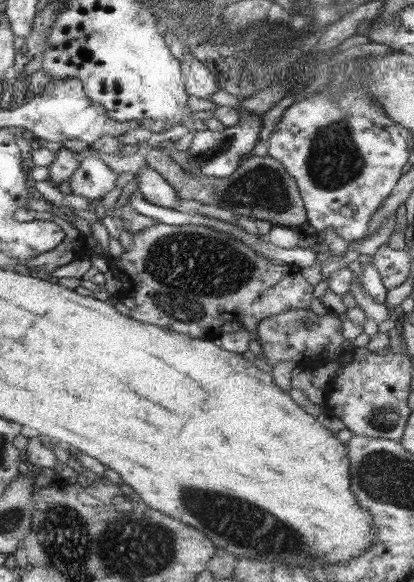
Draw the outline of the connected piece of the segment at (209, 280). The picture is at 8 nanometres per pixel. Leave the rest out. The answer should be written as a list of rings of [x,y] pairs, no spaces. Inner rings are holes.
[[[156,223],[150,227],[145,227],[142,231],[137,231],[134,233],[133,242],[128,249],[124,249],[122,255],[118,260],[108,259],[110,266],[110,272],[114,275],[118,281],[122,283],[122,288],[119,291],[118,298],[125,299],[132,297],[134,300],[134,310],[130,310],[129,316],[136,321],[141,323],[148,323],[158,327],[165,327],[175,331],[176,333],[183,333],[193,338],[202,338],[206,336],[212,337],[214,334],[214,329],[219,327],[224,327],[228,322],[238,322],[240,326],[248,330],[252,338],[258,341],[259,337],[257,335],[257,327],[262,320],[274,316],[275,314],[282,314],[288,310],[298,310],[309,308],[311,305],[313,297],[313,287],[302,277],[298,269],[295,269],[292,264],[281,264],[277,262],[270,262],[260,255],[256,255],[248,245],[234,239],[234,236],[230,234],[221,232],[213,227],[208,227],[205,225],[194,225],[194,224],[184,224],[184,225],[166,225],[163,223]]]

